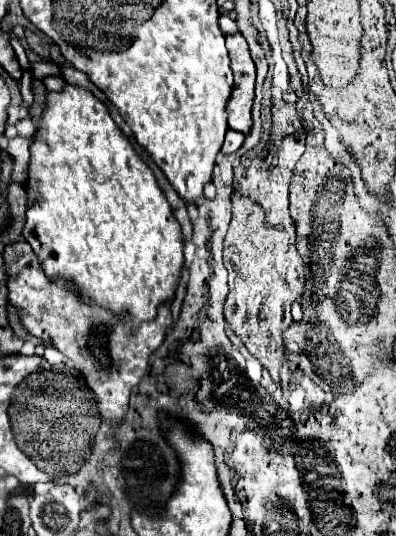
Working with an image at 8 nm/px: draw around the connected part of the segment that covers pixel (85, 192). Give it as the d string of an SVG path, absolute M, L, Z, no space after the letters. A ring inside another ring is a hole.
M64 85L62 91L48 91L46 93L46 105L42 109L42 117L38 121L32 145L30 145L30 163L28 163L28 181L26 181L26 191L28 191L28 203L26 203L26 225L22 231L22 237L32 245L34 253L38 255L46 275L50 279L54 277L68 277L68 281L76 283L80 289L80 295L84 301L88 303L98 303L102 307L112 309L114 313L130 313L132 323L138 327L142 321L150 321L156 317L156 309L160 303L168 301L174 297L180 275L182 275L182 267L184 267L184 245L182 245L182 233L180 233L180 225L172 215L172 209L166 201L166 197L162 195L162 189L156 183L156 177L152 173L152 169L146 165L146 161L136 153L136 149L132 147L130 139L118 129L118 125L114 123L114 119L110 117L106 105L96 99L90 91L82 89L82 87L74 87L74 85Z

